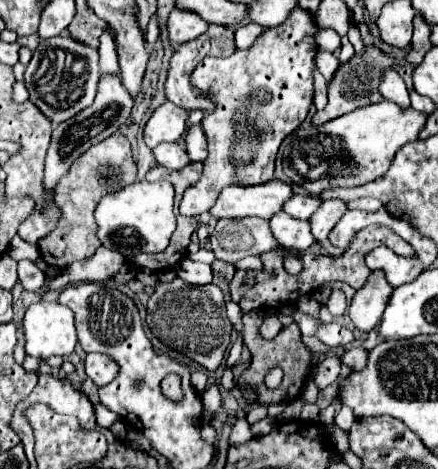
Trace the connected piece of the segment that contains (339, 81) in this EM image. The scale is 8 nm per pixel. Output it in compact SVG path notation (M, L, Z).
M365 46L365 56L363 58L357 58L353 56L349 62L343 62L339 64L337 72L333 74L331 82L329 82L329 90L327 90L327 96L329 96L329 102L327 106L321 110L321 112L315 112L313 118L311 118L311 124L313 126L321 126L333 118L339 118L347 112L353 112L361 106L369 106L369 104L377 104L383 100L381 92L379 92L379 84L381 84L381 78L383 78L383 72L387 70L395 70L397 62L389 56L383 56L383 52L375 46Z

